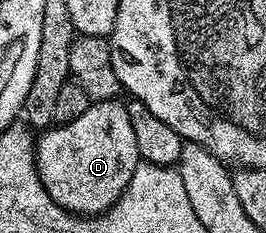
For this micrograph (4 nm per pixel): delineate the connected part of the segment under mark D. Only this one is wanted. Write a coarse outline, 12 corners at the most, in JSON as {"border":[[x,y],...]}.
{"border":[[89,104],[35,138],[42,187],[105,213],[141,164],[128,106]]}

